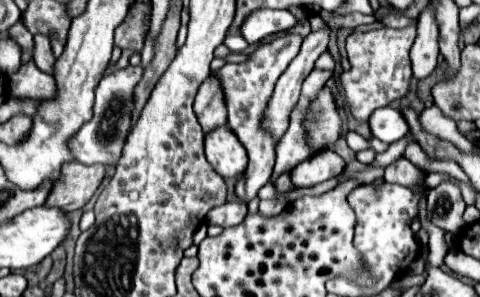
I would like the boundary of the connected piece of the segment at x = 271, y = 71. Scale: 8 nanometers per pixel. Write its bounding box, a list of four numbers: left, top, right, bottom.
[216,34,302,204]

